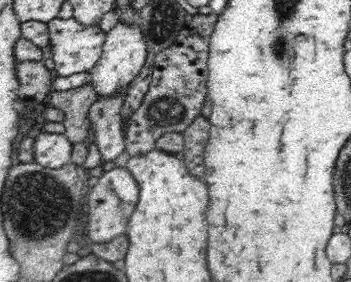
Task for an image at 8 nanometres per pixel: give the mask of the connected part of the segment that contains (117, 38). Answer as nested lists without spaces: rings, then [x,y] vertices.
[[[118,22],[111,32],[106,33],[106,40],[98,62],[89,70],[91,85],[97,92],[97,98],[108,98],[127,90],[128,85],[140,74],[147,58],[147,46],[138,22],[126,24]]]

